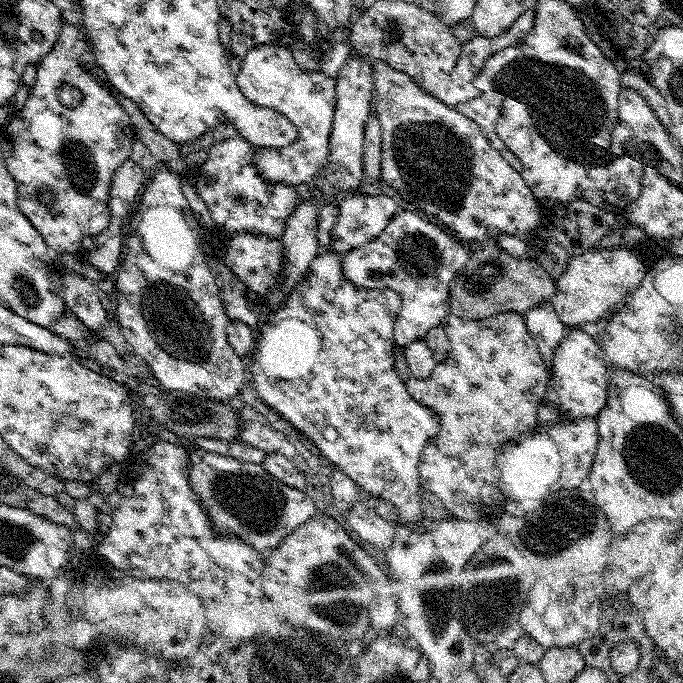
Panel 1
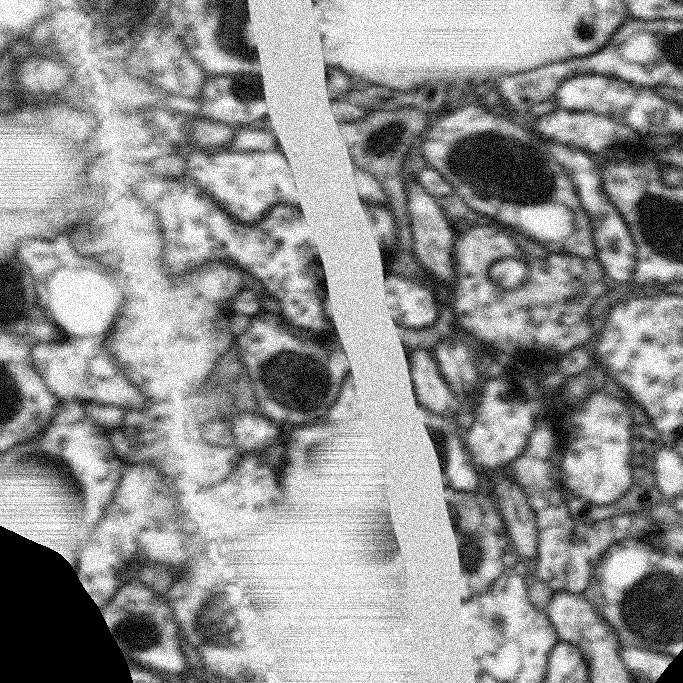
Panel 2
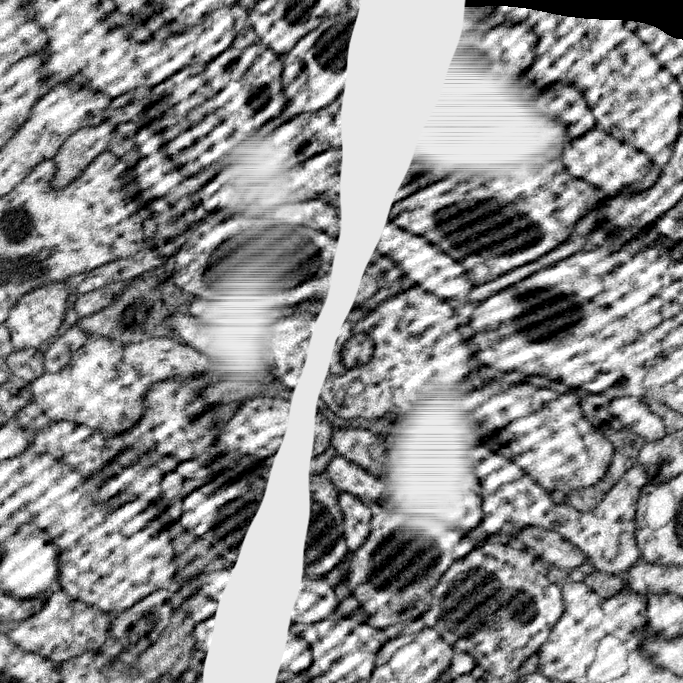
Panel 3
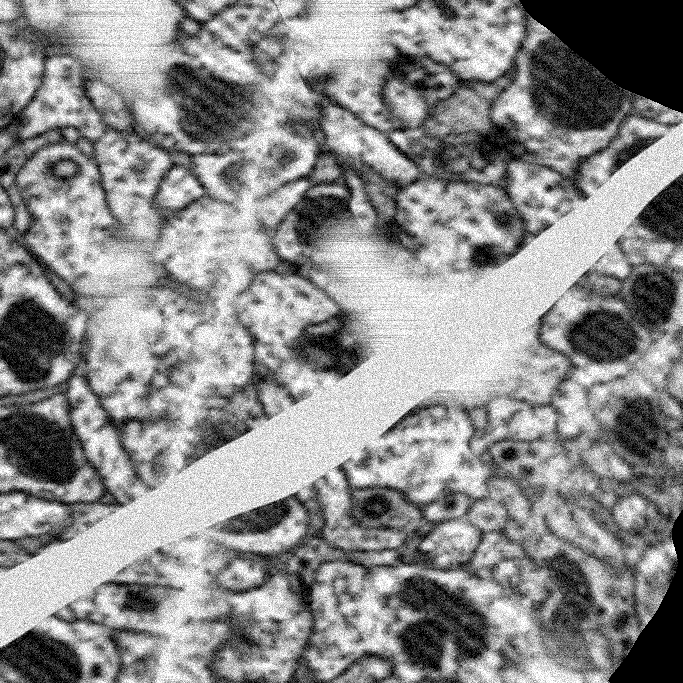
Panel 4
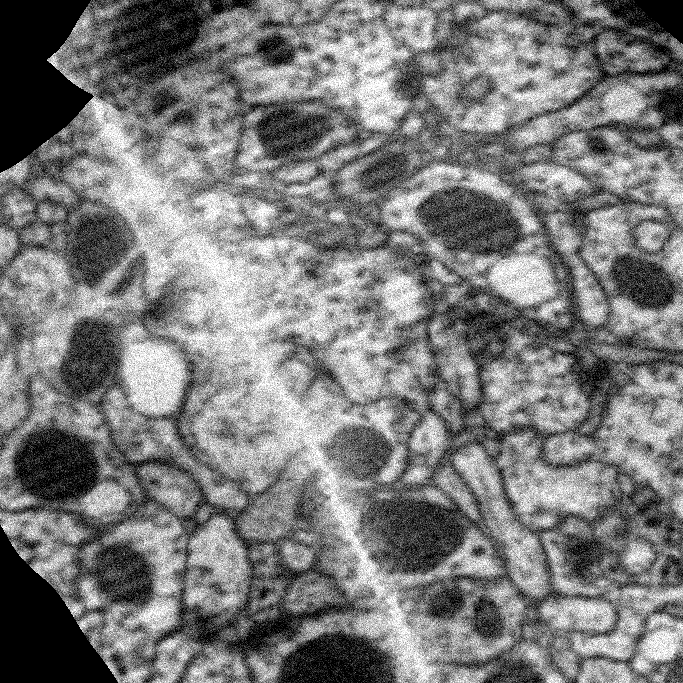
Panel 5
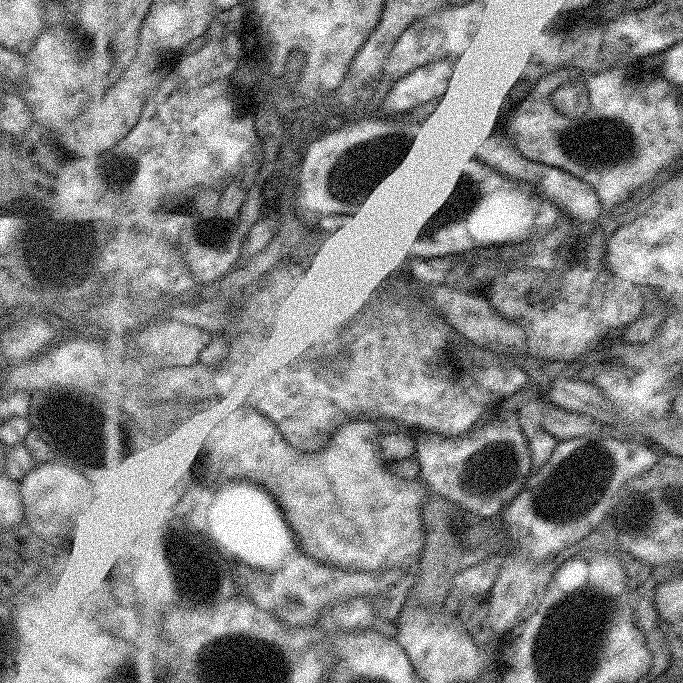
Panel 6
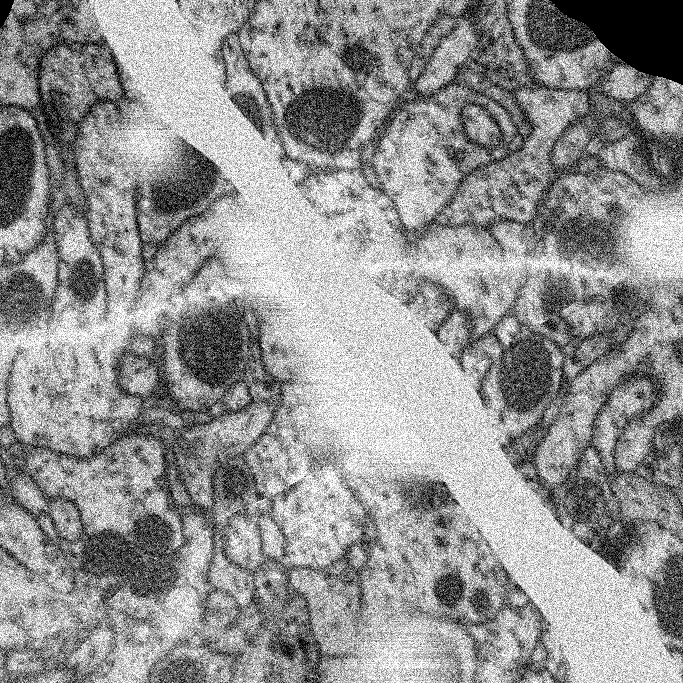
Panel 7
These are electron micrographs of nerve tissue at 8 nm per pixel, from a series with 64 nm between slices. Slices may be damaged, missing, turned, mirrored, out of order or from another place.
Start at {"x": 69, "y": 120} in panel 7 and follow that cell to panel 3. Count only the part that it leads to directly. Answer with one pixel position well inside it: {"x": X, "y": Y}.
{"x": 566, "y": 102}

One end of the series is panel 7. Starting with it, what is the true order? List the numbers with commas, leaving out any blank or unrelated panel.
7, 4, 3, 2, 6, 5, 1

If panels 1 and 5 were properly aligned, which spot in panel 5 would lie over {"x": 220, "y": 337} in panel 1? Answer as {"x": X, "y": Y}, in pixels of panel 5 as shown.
{"x": 424, "y": 238}

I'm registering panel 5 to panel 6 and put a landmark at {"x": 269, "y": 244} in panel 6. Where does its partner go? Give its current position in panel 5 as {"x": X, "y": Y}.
{"x": 311, "y": 180}

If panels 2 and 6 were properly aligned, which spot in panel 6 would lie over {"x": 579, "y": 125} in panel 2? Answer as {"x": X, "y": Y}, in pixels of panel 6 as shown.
{"x": 418, "y": 85}

